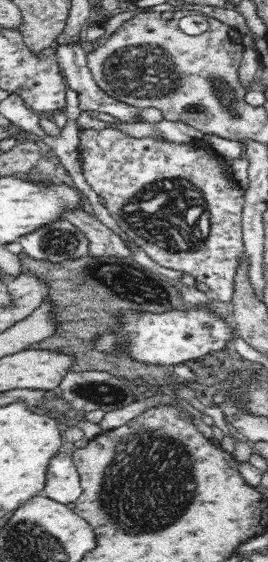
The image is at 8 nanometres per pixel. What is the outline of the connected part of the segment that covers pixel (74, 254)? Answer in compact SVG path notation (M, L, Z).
M65 219L47 223L37 231L16 239L31 258L63 263L89 257L89 240L74 224Z

